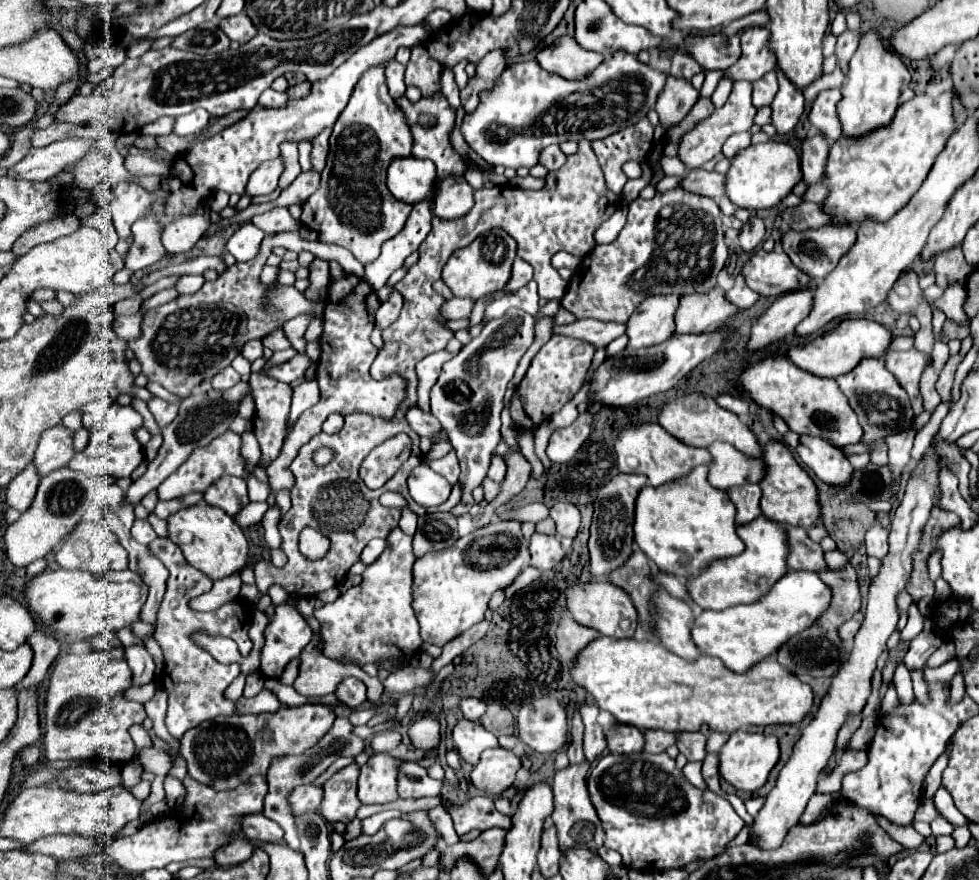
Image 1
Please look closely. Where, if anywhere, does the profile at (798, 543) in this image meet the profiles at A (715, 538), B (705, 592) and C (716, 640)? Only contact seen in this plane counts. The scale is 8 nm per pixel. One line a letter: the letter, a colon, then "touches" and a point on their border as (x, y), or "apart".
A: apart
B: touches (786, 544)
C: touches (801, 570)

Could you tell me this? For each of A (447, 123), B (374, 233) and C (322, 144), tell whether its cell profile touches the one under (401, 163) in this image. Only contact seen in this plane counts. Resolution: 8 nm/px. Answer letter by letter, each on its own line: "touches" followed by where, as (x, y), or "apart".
A: touches (428, 160)
B: touches (386, 185)
C: apart

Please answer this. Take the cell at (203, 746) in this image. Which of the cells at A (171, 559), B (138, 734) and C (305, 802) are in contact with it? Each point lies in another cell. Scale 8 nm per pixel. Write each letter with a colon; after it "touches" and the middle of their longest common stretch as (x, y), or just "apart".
A: touches (206, 720)
B: apart
C: apart

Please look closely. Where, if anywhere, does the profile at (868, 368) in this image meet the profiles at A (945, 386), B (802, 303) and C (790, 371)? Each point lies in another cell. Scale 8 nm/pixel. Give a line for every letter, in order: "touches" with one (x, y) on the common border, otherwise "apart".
A: apart
B: apart
C: touches (849, 407)

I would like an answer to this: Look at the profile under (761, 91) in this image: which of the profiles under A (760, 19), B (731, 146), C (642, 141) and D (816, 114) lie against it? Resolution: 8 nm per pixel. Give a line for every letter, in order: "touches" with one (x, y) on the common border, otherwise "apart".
A: apart
B: apart
C: apart
D: apart

